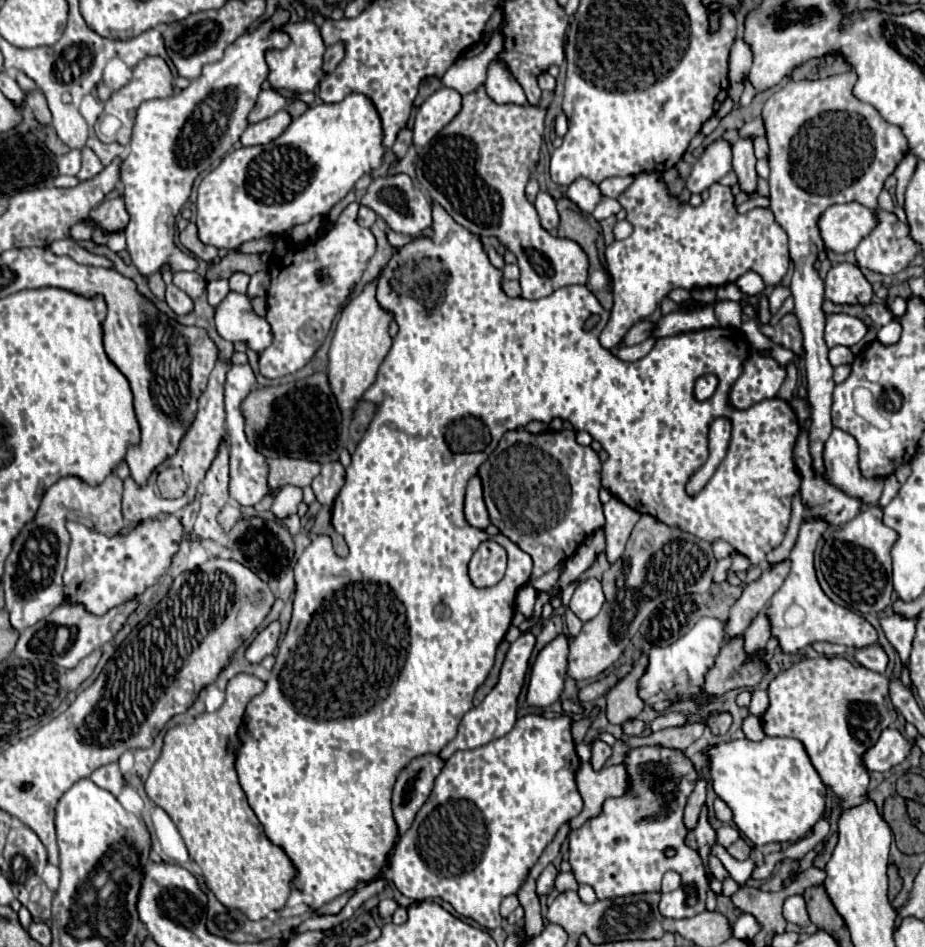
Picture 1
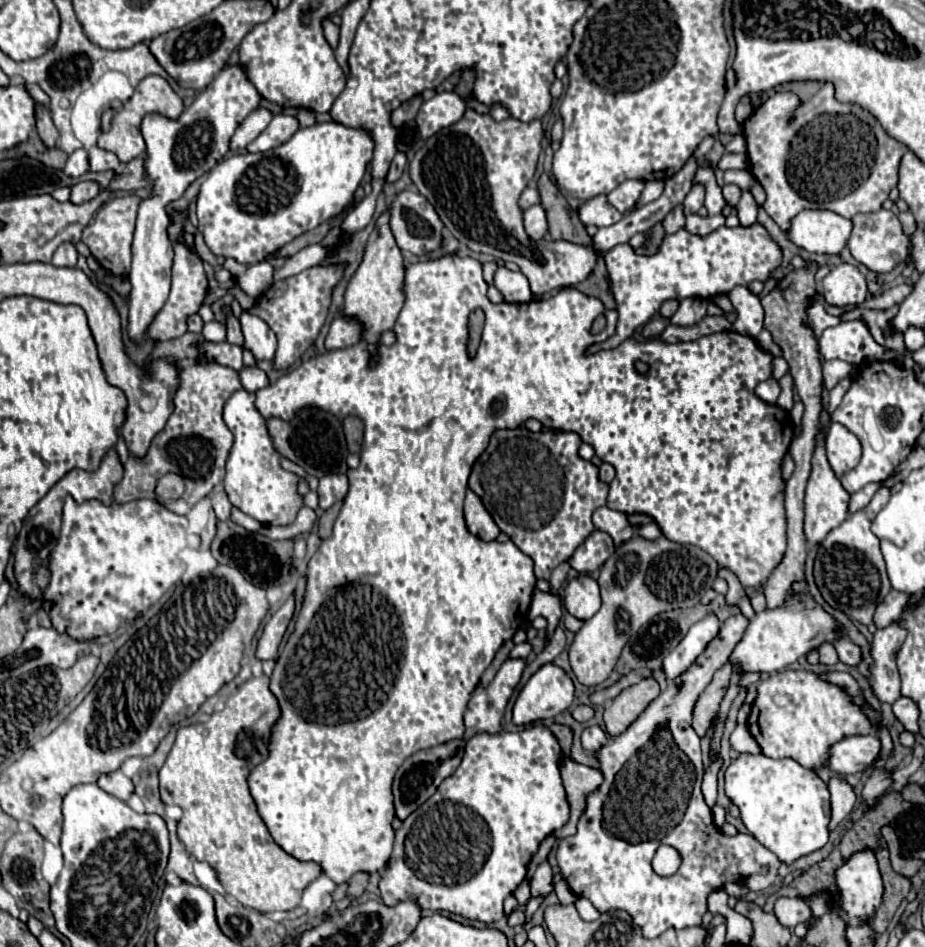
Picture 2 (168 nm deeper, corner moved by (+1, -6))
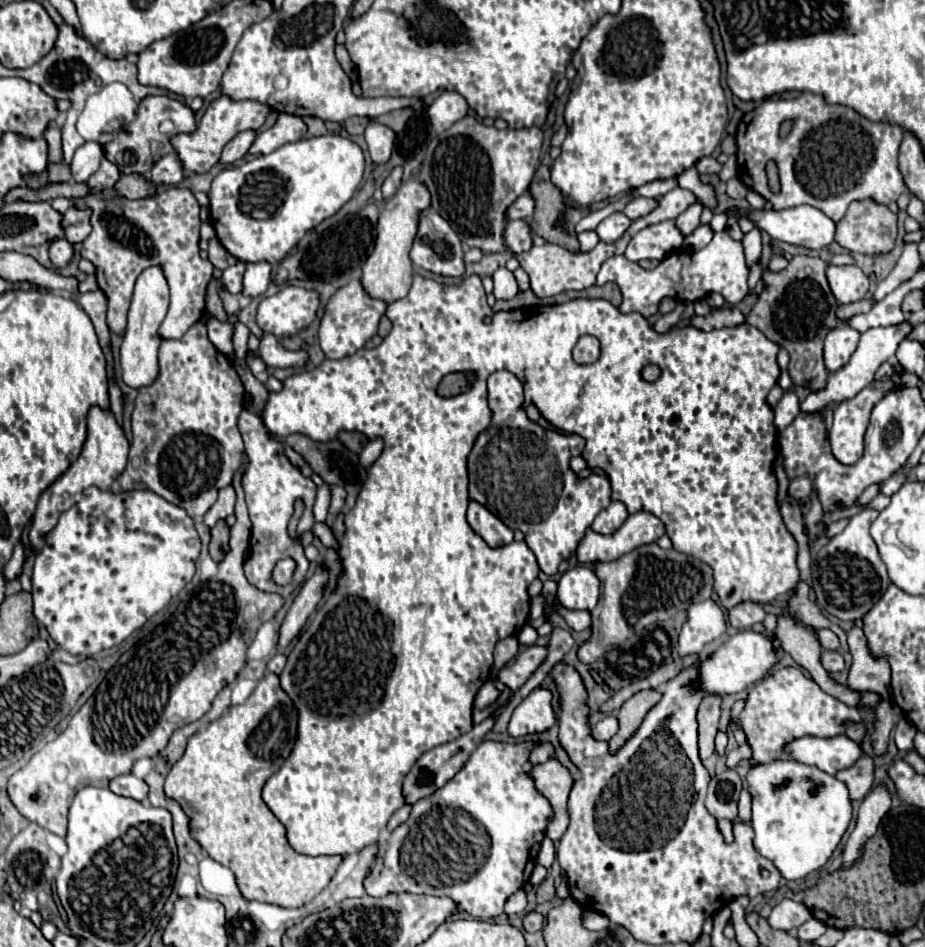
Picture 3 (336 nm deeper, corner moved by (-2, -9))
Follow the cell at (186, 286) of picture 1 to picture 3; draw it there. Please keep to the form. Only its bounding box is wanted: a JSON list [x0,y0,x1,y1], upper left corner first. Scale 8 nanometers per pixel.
[73,159,213,339]

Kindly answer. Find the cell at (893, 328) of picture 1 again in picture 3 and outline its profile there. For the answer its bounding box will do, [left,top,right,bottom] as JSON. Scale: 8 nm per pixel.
[825,325,859,371]

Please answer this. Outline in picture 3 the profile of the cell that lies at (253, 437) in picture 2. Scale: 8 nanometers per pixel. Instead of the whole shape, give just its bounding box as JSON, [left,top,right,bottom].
[239,411,317,597]

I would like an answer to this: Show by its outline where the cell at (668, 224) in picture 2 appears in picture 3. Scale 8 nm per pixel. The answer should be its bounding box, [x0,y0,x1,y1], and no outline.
[625,221,683,261]

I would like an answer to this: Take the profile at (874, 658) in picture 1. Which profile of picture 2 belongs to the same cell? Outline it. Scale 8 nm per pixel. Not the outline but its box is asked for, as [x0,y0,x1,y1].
[834,636,862,666]

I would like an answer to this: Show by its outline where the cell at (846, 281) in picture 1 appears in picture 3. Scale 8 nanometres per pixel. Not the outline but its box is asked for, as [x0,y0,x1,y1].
[827,265,869,303]

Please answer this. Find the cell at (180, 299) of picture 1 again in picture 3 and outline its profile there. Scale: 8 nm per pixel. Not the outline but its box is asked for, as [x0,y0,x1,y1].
[207,319,233,355]

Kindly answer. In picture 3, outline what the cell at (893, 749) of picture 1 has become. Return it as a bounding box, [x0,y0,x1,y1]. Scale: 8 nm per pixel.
[783,735,861,775]

